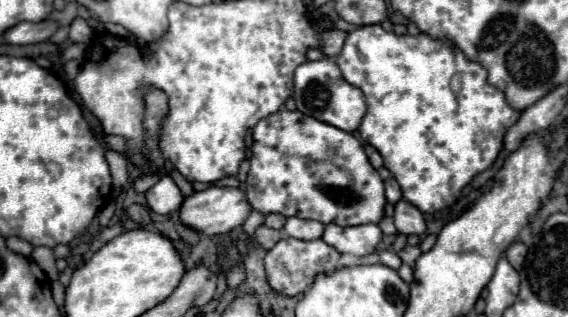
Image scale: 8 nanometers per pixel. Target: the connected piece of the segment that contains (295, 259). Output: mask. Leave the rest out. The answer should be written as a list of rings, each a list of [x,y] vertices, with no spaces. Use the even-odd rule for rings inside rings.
[[[282,238],[272,250],[268,250],[264,264],[266,264],[266,276],[268,276],[268,284],[284,294],[284,296],[296,296],[300,292],[304,292],[316,278],[316,274],[320,272],[334,272],[340,260],[340,252],[332,246],[328,246],[324,240],[296,240],[296,238]]]

